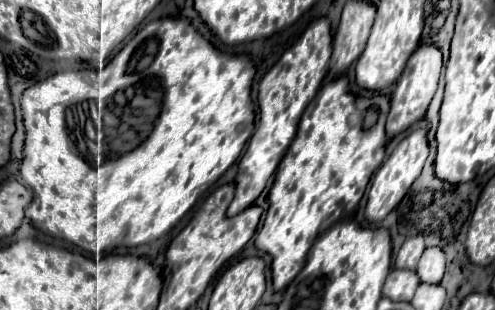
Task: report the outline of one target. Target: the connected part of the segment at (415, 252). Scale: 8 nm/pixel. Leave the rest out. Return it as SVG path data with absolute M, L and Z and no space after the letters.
M411 236L405 240L405 244L401 246L401 250L397 252L397 258L395 258L395 268L403 268L403 270L415 270L417 268L417 262L421 258L425 250L425 244L423 244L423 236Z

